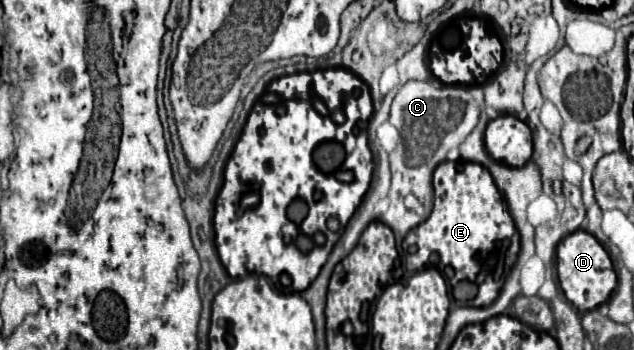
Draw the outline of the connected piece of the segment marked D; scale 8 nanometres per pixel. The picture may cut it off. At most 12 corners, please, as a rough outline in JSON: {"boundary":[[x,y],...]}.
{"boundary":[[576,230],[558,244],[562,292],[580,312],[614,292],[608,252]]}

